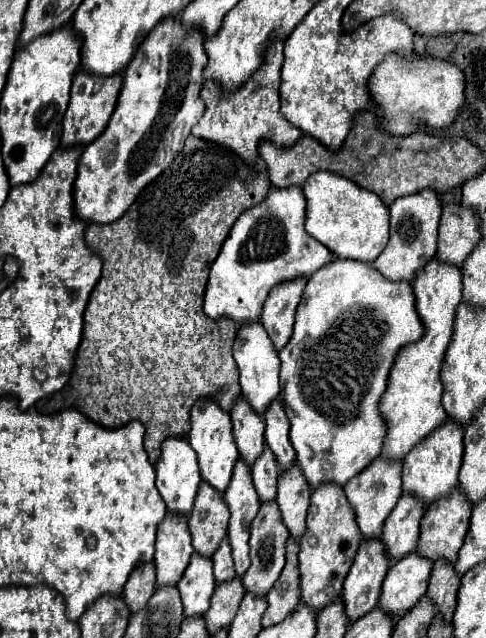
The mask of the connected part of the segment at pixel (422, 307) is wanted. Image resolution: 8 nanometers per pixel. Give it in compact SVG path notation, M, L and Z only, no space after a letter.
M435 257L429 259L421 271L417 271L411 285L417 297L417 313L425 325L425 335L399 351L391 367L387 391L381 399L381 413L387 423L387 437L381 455L387 459L403 459L411 447L417 445L417 441L429 435L429 431L439 427L447 417L441 407L443 385L439 371L445 357L445 347L453 335L455 309L461 303L461 269Z

